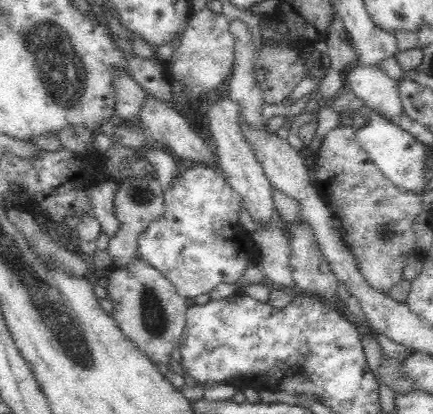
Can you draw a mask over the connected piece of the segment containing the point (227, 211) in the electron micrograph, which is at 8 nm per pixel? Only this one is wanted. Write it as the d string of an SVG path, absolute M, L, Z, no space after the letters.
M192 165L184 169L176 178L176 181L163 190L163 216L151 221L146 229L138 236L138 256L158 269L176 289L182 297L194 298L196 295L208 294L220 283L236 284L242 278L250 263L250 255L244 251L242 243L230 243L224 239L232 237L240 231L240 196L225 181L222 173L216 173L215 168L200 165Z

